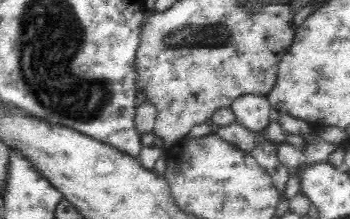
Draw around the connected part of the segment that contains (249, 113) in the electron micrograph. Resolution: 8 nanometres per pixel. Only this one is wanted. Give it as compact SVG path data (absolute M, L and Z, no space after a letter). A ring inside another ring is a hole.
M245 94L236 98L231 106L236 122L248 130L260 132L269 122L269 112L273 109L267 95Z

